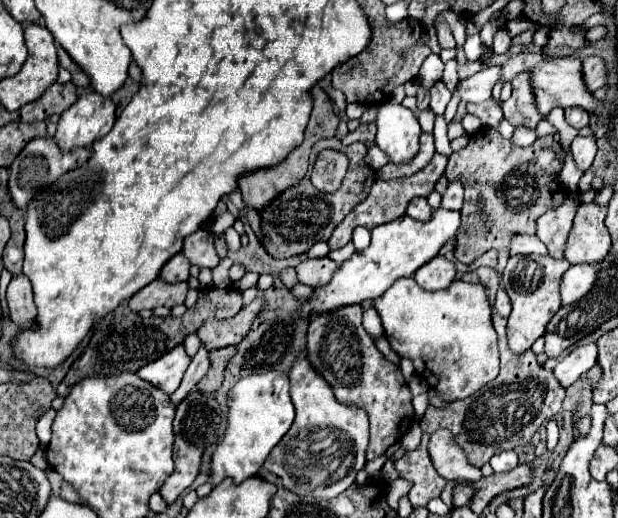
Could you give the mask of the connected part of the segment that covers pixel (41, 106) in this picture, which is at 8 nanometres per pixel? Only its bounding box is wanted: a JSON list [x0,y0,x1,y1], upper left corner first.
[17,83,77,123]

